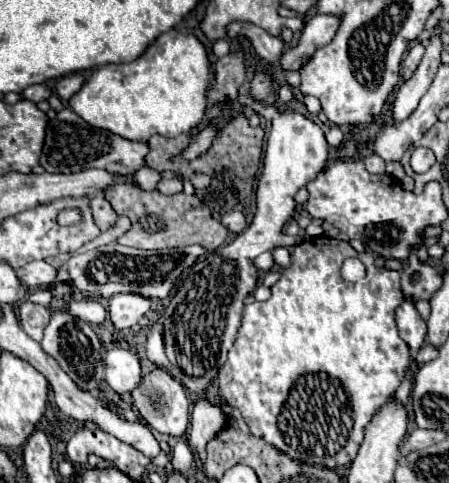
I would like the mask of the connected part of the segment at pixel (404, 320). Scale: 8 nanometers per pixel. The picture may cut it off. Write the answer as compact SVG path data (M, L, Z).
M404 300L396 308L396 326L400 332L400 338L410 346L412 352L420 350L426 340L426 322L420 318L414 302Z

